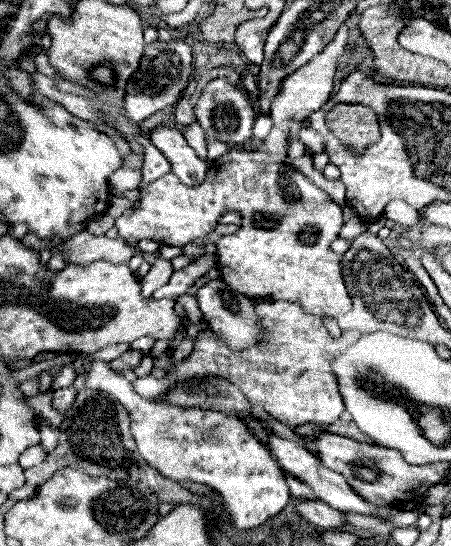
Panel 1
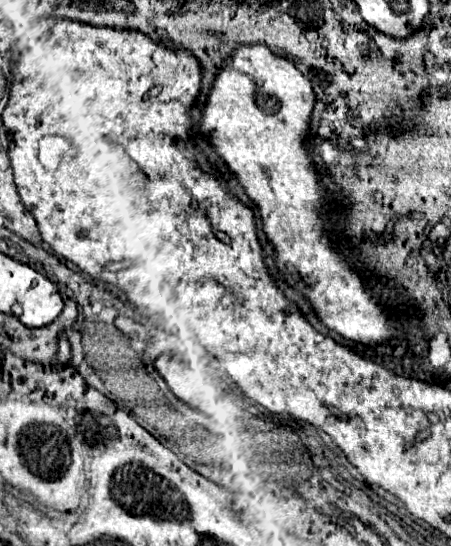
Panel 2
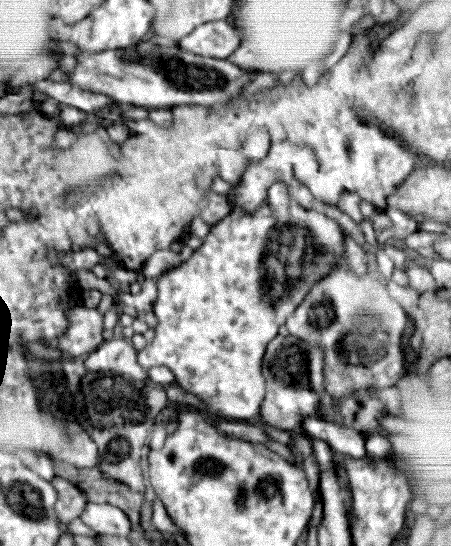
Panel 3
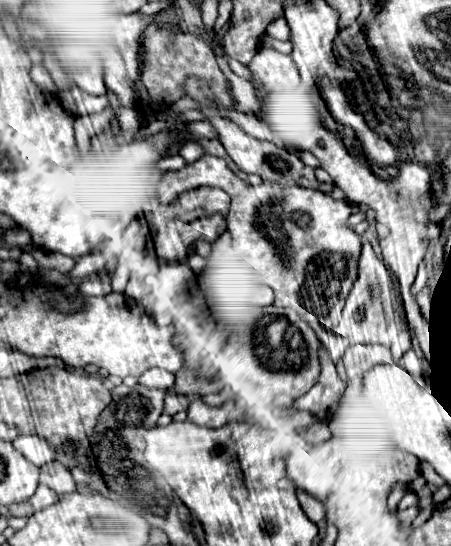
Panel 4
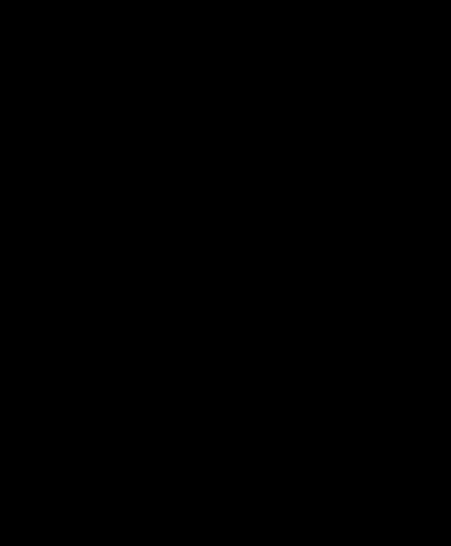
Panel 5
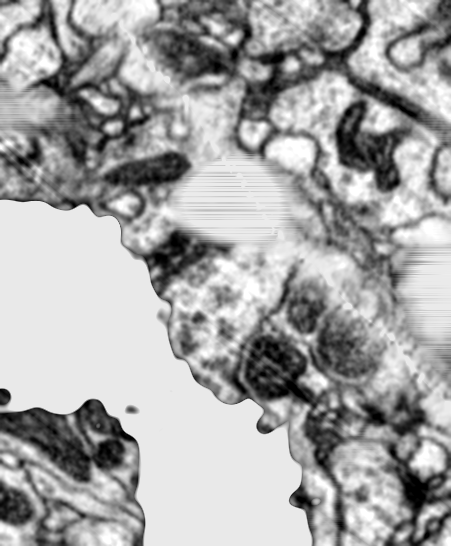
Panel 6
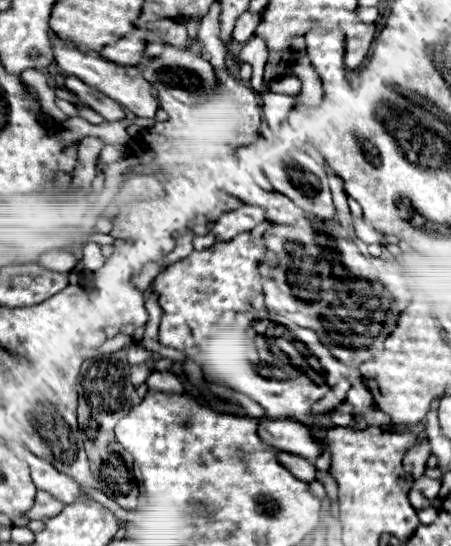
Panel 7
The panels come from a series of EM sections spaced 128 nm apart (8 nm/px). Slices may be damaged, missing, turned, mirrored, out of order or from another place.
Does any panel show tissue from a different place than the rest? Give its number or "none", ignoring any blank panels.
2

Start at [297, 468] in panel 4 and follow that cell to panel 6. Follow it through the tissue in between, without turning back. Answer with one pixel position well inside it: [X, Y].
[212, 305]

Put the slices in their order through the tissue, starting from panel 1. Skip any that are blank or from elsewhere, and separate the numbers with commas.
1, 4, 7, 6, 3

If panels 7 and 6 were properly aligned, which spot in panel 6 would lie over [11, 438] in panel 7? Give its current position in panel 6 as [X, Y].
[18, 449]

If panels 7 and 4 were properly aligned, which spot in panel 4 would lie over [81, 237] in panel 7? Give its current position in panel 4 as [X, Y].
[108, 258]

